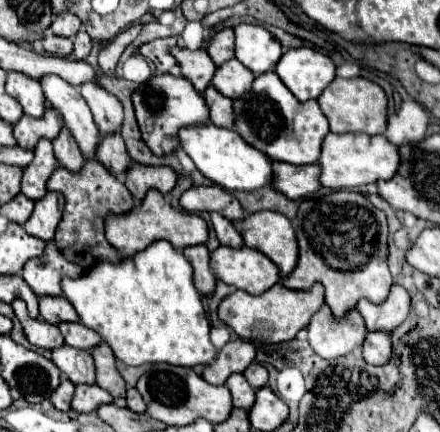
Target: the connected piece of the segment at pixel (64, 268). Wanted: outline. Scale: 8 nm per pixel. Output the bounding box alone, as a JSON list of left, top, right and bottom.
[22,241,84,297]

